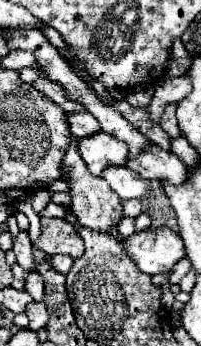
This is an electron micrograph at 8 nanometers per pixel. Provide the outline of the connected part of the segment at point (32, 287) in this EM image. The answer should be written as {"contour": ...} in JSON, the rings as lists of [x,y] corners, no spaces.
{"contour":[[[31,272],[25,278],[25,290],[33,296],[33,300],[43,300],[43,278],[37,272]]]}

